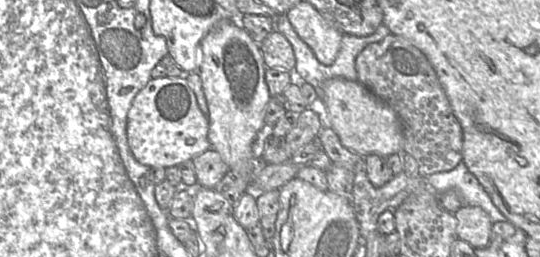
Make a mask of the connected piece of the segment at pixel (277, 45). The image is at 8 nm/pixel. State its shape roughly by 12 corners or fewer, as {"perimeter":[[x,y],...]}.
{"perimeter":[[273,30],[260,44],[266,68],[294,72],[293,48]]}

